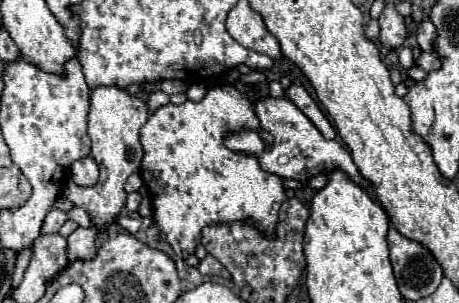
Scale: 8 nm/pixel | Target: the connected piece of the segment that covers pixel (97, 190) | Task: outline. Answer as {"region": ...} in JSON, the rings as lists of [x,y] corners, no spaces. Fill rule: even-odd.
{"region":[[[98,87],[90,95],[90,113],[88,113],[88,137],[92,141],[92,159],[100,167],[100,179],[92,187],[82,187],[82,191],[72,191],[70,185],[62,191],[66,199],[70,199],[76,207],[82,207],[94,227],[104,229],[116,221],[120,211],[126,205],[126,179],[140,169],[142,161],[142,145],[140,145],[140,129],[150,117],[146,103],[138,97],[128,95],[118,87]]]}

